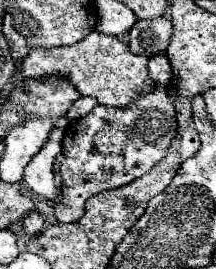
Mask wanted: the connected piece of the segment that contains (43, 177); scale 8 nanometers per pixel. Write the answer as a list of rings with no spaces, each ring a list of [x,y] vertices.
[[[55,128],[45,146],[39,150],[39,154],[27,164],[23,180],[26,185],[33,191],[43,196],[45,200],[53,202],[53,204],[61,204],[63,202],[63,194],[61,194],[61,186],[55,184],[55,176],[53,176],[53,165],[56,155],[62,151],[62,140],[65,134],[63,128]]]

